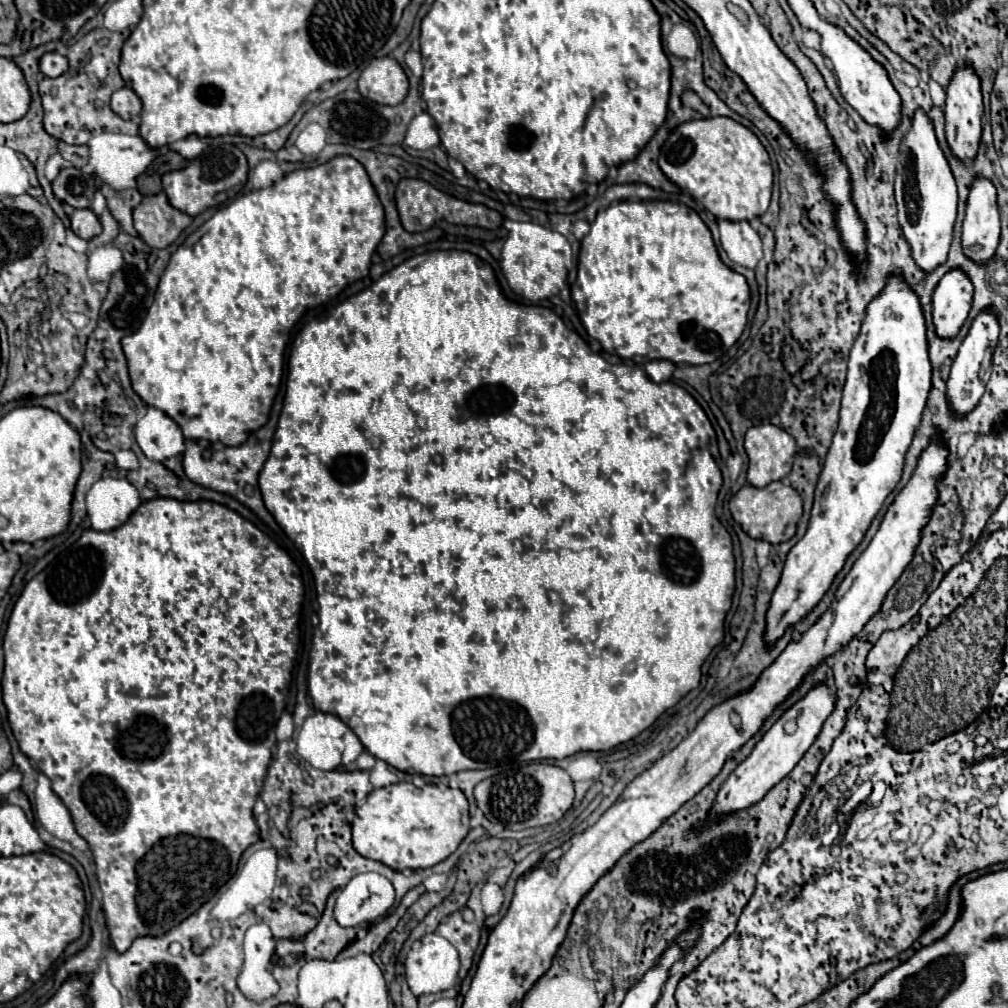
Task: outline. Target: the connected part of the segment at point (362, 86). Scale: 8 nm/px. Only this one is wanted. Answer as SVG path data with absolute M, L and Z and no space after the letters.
M383 56L375 58L359 78L359 92L373 100L387 106L399 104L409 90L409 80L405 70L395 58Z

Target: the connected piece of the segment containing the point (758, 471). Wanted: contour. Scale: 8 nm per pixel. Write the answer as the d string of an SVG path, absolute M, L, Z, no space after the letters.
M759 424L749 428L745 434L745 452L749 456L747 480L757 488L783 480L791 472L795 450L795 438L779 426Z

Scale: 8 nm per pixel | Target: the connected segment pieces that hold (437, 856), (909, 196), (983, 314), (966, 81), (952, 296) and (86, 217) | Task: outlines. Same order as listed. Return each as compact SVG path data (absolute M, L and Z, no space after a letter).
M401 781L367 796L367 802L357 808L353 826L355 850L371 860L379 860L393 870L431 868L457 850L469 832L469 804L461 790L442 784L427 784L422 788Z
M917 108L911 118L911 128L901 140L899 164L895 176L895 200L899 210L899 224L907 242L911 244L913 258L923 270L933 270L945 262L953 224L957 214L957 186L949 162L937 142L933 120L923 108Z
M985 308L973 318L973 324L965 336L965 342L959 348L959 354L953 362L951 376L947 382L949 402L951 402L953 410L961 416L971 412L985 392L985 386L991 376L991 360L993 360L993 350L997 346L997 338L999 338L999 318L993 308Z
M959 66L951 82L947 86L947 104L945 104L945 134L953 154L959 160L975 158L977 146L981 140L981 116L983 116L983 94L981 94L981 78L977 76L973 66Z
M951 268L933 292L933 322L941 338L955 338L969 316L973 284L959 268Z
M87 208L85 210L75 210L73 216L71 216L71 230L83 240L91 240L91 238L101 234L101 222Z

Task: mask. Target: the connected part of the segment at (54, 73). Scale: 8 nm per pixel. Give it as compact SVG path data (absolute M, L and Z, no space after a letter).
M47 52L39 62L39 70L49 78L57 78L67 70L67 58L59 52Z

